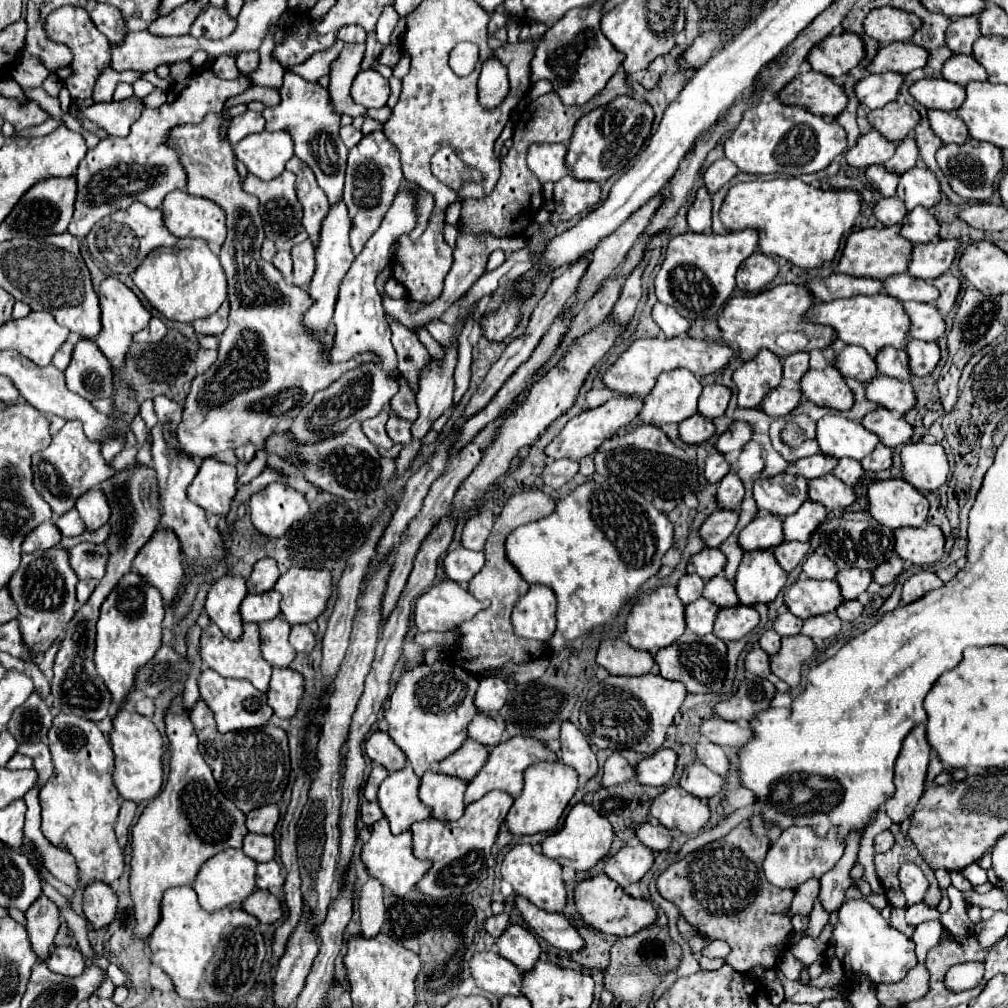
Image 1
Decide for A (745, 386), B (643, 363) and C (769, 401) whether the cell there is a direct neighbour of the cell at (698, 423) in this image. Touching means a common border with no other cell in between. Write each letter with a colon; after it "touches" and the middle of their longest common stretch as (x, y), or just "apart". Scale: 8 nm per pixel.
A: apart
B: apart
C: apart

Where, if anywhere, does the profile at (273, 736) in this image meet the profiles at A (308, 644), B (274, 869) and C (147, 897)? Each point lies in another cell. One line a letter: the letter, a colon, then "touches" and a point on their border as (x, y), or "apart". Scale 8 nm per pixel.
A: apart
B: apart
C: touches (211, 768)

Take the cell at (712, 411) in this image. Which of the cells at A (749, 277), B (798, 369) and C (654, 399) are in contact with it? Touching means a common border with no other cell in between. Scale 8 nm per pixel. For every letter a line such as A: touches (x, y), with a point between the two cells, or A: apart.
A: apart
B: apart
C: touches (698, 398)

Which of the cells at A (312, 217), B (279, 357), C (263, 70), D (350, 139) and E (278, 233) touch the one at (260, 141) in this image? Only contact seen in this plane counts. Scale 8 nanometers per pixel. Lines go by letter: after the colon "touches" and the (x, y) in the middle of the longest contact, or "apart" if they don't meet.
A: touches (288, 160)
B: touches (233, 153)
C: apart
D: apart
E: touches (265, 180)

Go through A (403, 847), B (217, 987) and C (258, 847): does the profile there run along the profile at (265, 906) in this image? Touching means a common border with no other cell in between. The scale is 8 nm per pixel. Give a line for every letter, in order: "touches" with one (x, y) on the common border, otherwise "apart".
A: apart
B: touches (250, 914)
C: apart

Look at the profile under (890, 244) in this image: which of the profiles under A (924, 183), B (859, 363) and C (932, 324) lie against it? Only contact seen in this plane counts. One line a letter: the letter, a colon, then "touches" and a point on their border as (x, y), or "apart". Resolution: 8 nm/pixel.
A: apart
B: apart
C: apart

